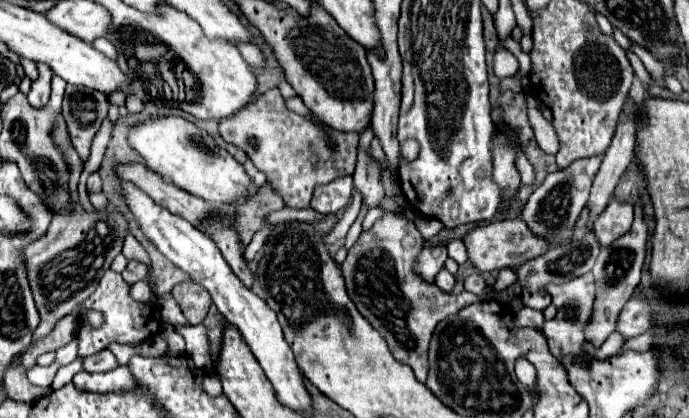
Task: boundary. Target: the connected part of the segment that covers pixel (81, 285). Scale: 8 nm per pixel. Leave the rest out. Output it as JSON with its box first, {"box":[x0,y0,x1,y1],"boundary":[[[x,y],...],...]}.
{"box":[23,114,129,342],"boundary":[[[59,114],[53,126],[53,144],[61,148],[65,160],[69,162],[69,190],[73,196],[73,206],[75,212],[57,212],[53,216],[45,236],[33,240],[33,244],[27,244],[23,252],[25,260],[25,270],[29,276],[29,286],[35,298],[35,306],[41,316],[41,324],[35,330],[33,342],[45,336],[47,332],[53,330],[57,318],[63,318],[65,314],[71,314],[77,310],[81,300],[85,300],[89,294],[95,292],[103,272],[111,268],[113,258],[121,252],[123,240],[129,234],[129,222],[127,218],[115,210],[115,208],[95,208],[95,212],[87,212],[81,206],[79,194],[77,194],[77,184],[79,184],[79,174],[81,174],[81,158],[77,156],[69,132],[65,128],[65,120]]]}

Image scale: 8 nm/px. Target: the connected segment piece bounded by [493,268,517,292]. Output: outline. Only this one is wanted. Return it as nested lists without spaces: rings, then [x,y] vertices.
[[[507,268],[507,270],[501,270],[501,272],[499,272],[499,276],[497,276],[497,280],[495,280],[493,288],[501,292],[501,290],[505,290],[507,286],[511,286],[513,282],[517,282],[517,276],[515,276],[515,272],[513,272],[513,270],[509,270],[509,268]]]

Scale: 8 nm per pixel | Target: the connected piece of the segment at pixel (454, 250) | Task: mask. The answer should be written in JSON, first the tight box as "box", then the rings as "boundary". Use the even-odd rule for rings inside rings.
{"box":[446,240,467,264],"boundary":[[[453,240],[453,242],[449,242],[449,244],[446,245],[446,248],[449,258],[453,258],[457,264],[463,264],[463,262],[467,262],[465,246],[463,246],[463,242],[461,242],[461,240]]]}

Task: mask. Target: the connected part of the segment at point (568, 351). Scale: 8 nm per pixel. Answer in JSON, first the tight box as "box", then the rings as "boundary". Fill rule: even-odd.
{"box":[543,274,595,360],"boundary":[[[585,274],[579,278],[573,278],[565,284],[549,284],[545,286],[545,292],[551,296],[553,304],[557,306],[559,314],[553,320],[555,324],[559,322],[559,326],[545,326],[543,334],[549,342],[549,352],[561,360],[561,356],[571,356],[571,358],[581,358],[581,344],[583,344],[583,328],[589,322],[591,316],[591,306],[593,306],[593,298],[595,298],[595,284],[593,284],[593,276]]]}

